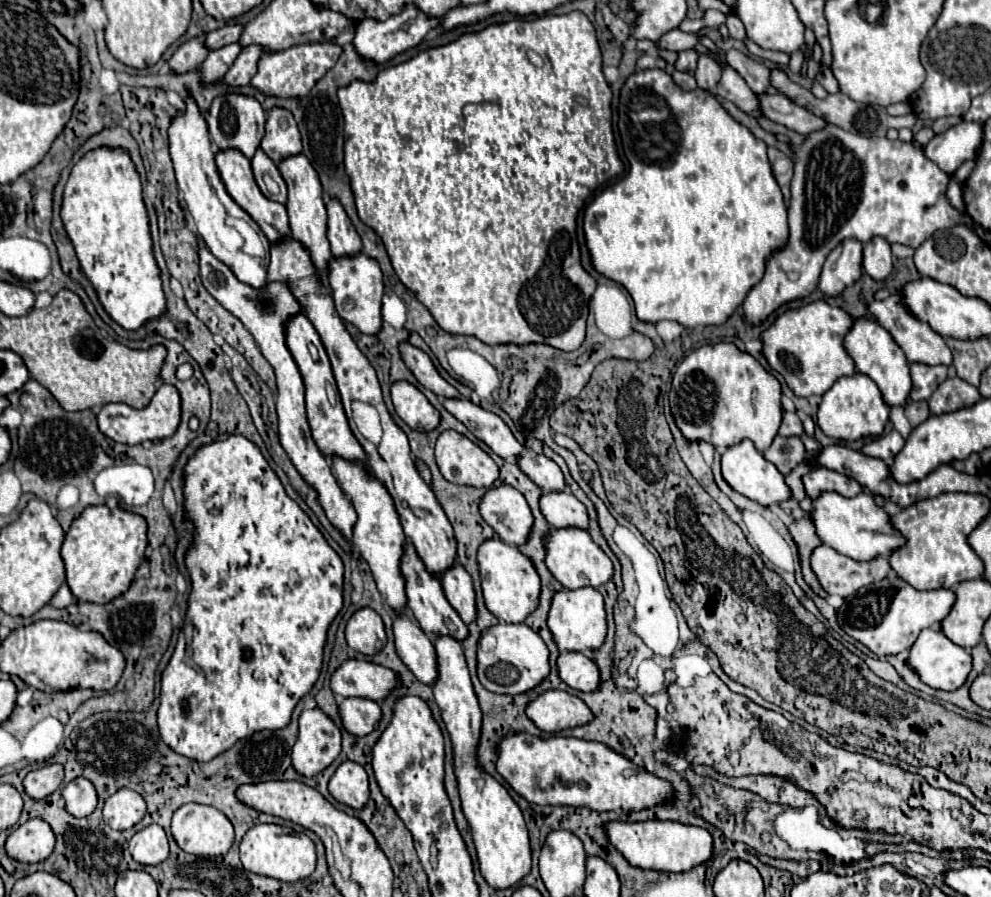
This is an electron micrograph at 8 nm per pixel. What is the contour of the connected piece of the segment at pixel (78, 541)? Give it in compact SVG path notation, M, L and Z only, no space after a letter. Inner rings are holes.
M107 505L87 507L69 527L61 557L65 561L67 585L71 593L81 601L109 603L117 595L129 589L135 569L143 559L147 547L147 523L141 515L127 513L119 507L109 509Z

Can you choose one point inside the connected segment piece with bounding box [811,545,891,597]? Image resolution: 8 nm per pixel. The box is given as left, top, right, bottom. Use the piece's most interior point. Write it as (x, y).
(839, 575)

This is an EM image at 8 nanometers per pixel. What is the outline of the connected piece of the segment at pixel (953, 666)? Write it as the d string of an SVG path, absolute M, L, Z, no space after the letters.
M927 627L919 633L917 641L913 643L913 647L909 649L909 659L907 659L907 667L911 667L917 677L927 683L933 689L943 689L943 691L955 691L959 689L969 671L971 671L971 655L969 651L965 651L963 647L951 643L939 627Z

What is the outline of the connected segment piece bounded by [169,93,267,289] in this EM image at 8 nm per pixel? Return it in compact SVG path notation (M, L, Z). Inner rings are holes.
M187 93L187 97L183 101L185 101L185 109L179 111L171 119L171 125L169 125L169 153L171 153L173 165L175 165L177 185L183 195L183 203L187 205L187 213L191 217L199 237L209 247L209 251L219 261L229 265L229 269L235 273L235 277L241 283L247 283L253 289L263 289L263 285L267 285L267 267L265 267L263 259L243 253L243 237L239 235L239 231L235 227L229 227L225 223L225 217L229 217L229 215L239 217L239 219L247 221L253 229L259 229L259 227L225 191L221 177L217 175L217 167L213 163L215 153L213 153L213 143L209 139L207 123L203 119L201 109L197 107L195 99Z

